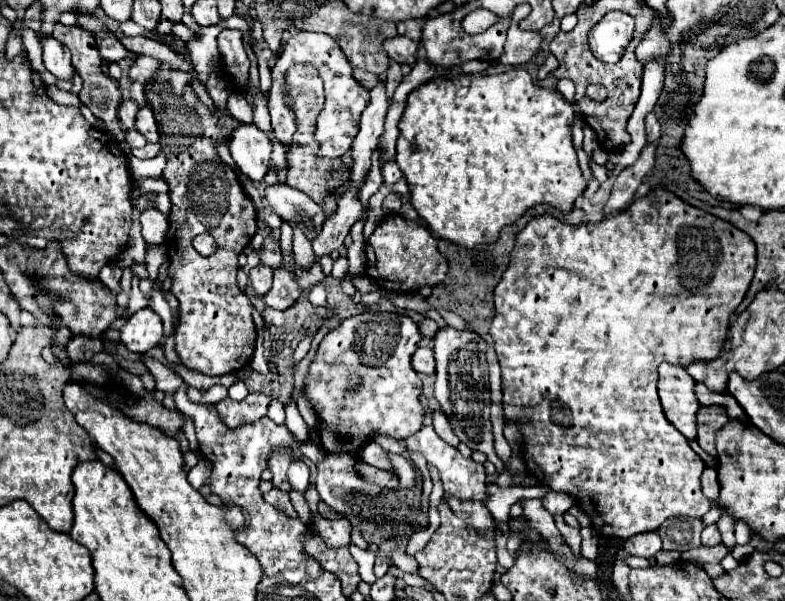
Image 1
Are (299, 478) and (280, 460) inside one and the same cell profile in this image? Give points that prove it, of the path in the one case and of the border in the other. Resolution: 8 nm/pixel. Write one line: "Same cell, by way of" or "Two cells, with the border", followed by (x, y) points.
Two cells, with the border (292, 489), (292, 486), (290, 485), (290, 482), (287, 478), (287, 470), (289, 469), (290, 463), (295, 458)

